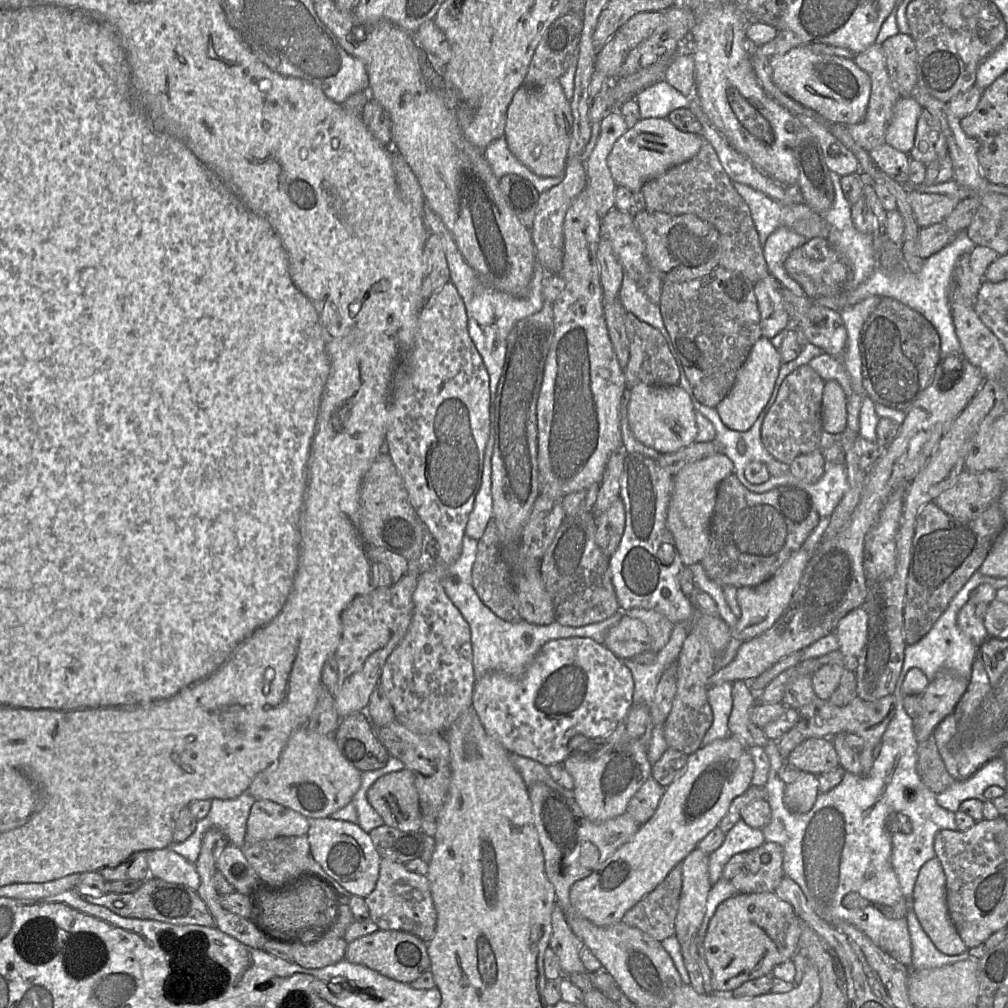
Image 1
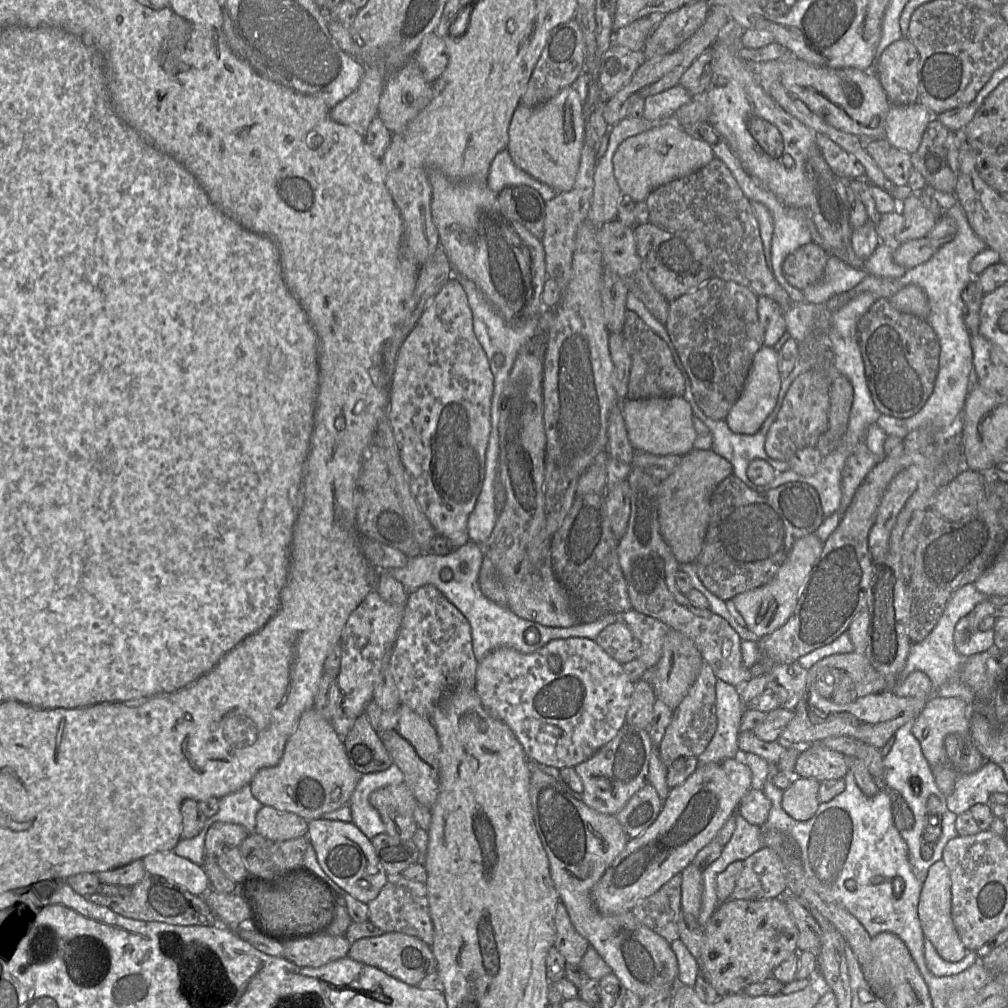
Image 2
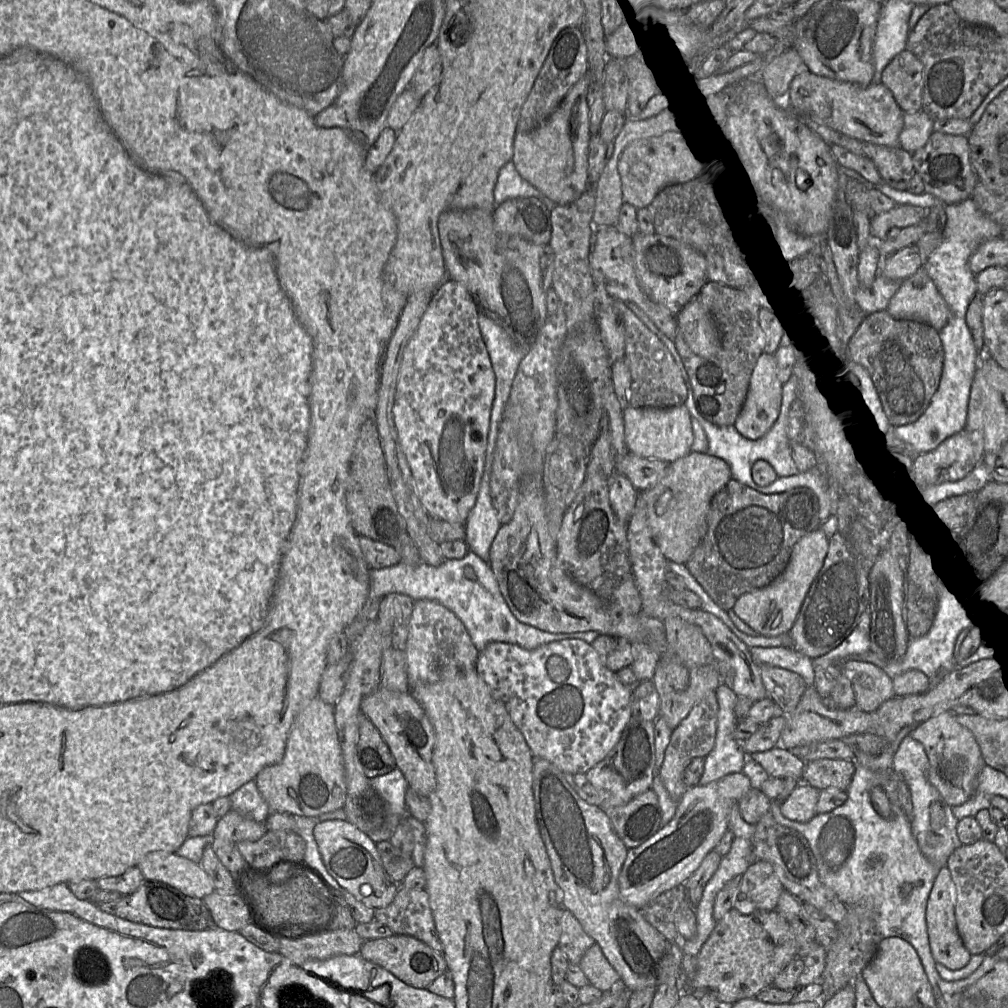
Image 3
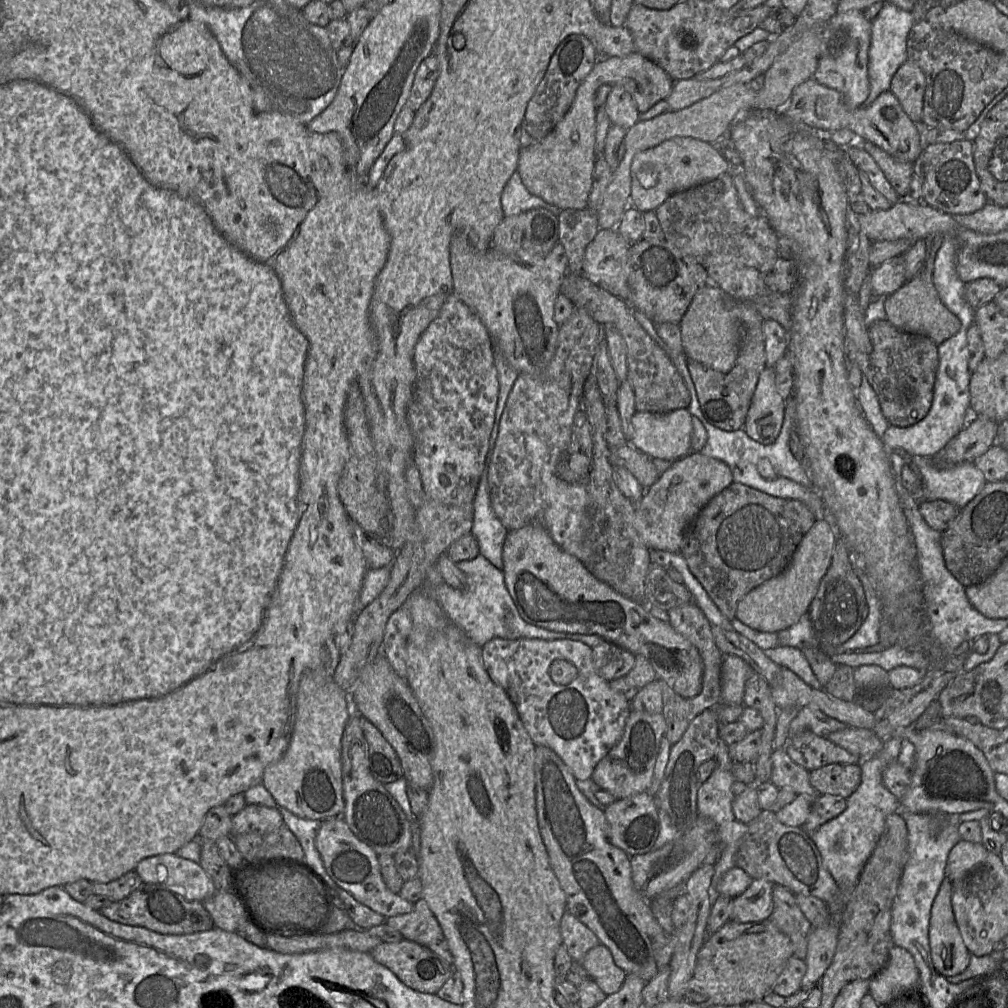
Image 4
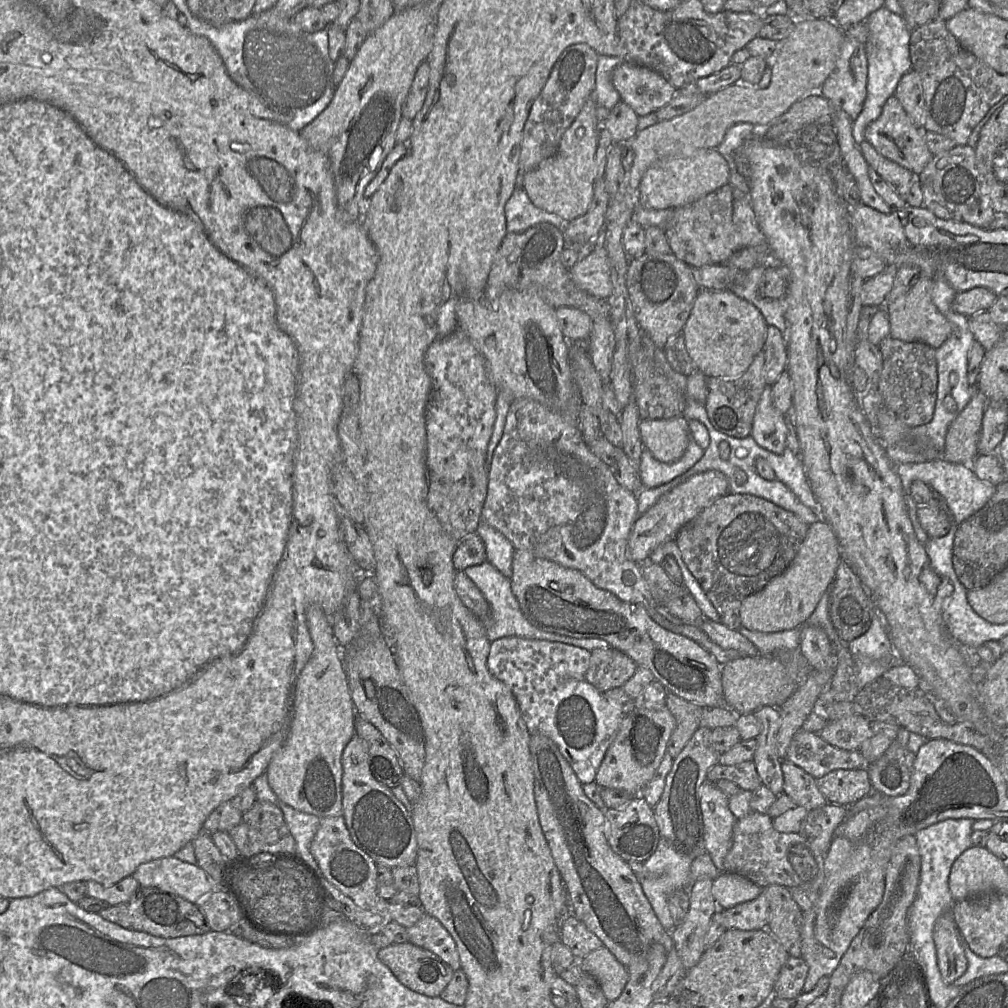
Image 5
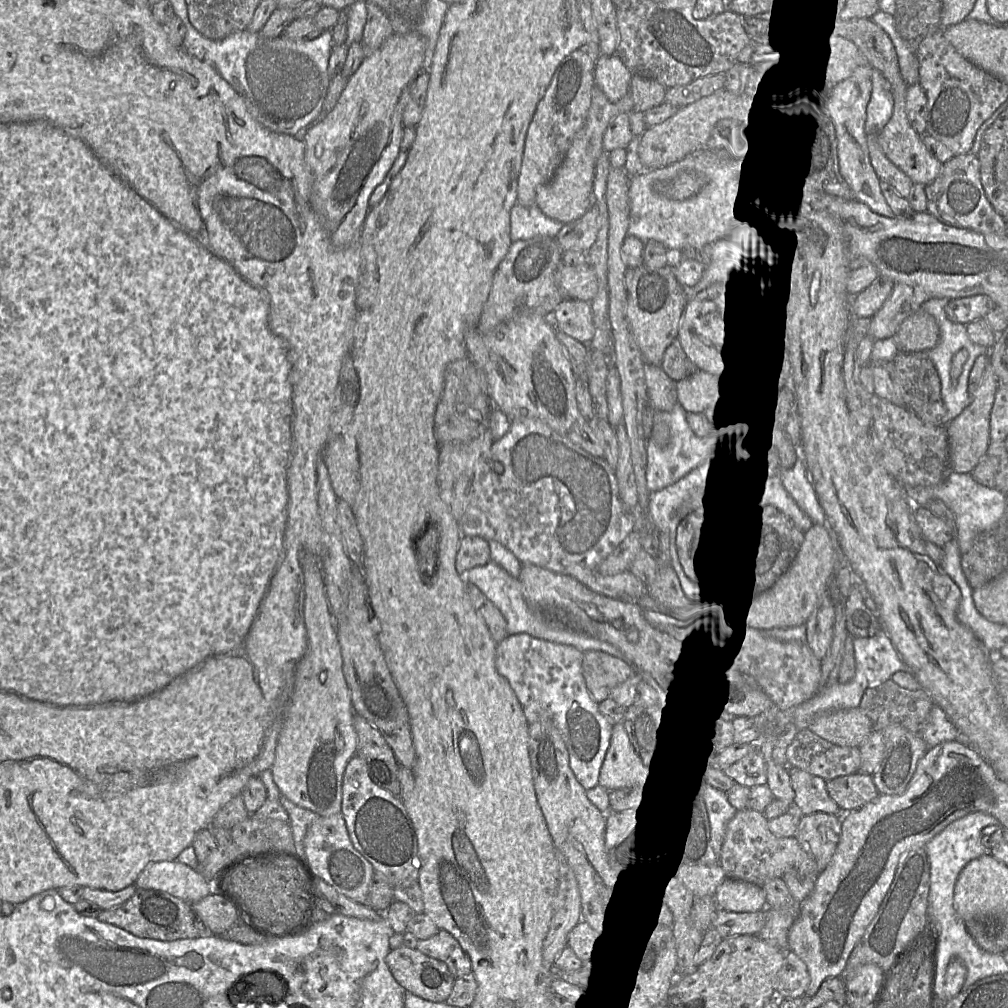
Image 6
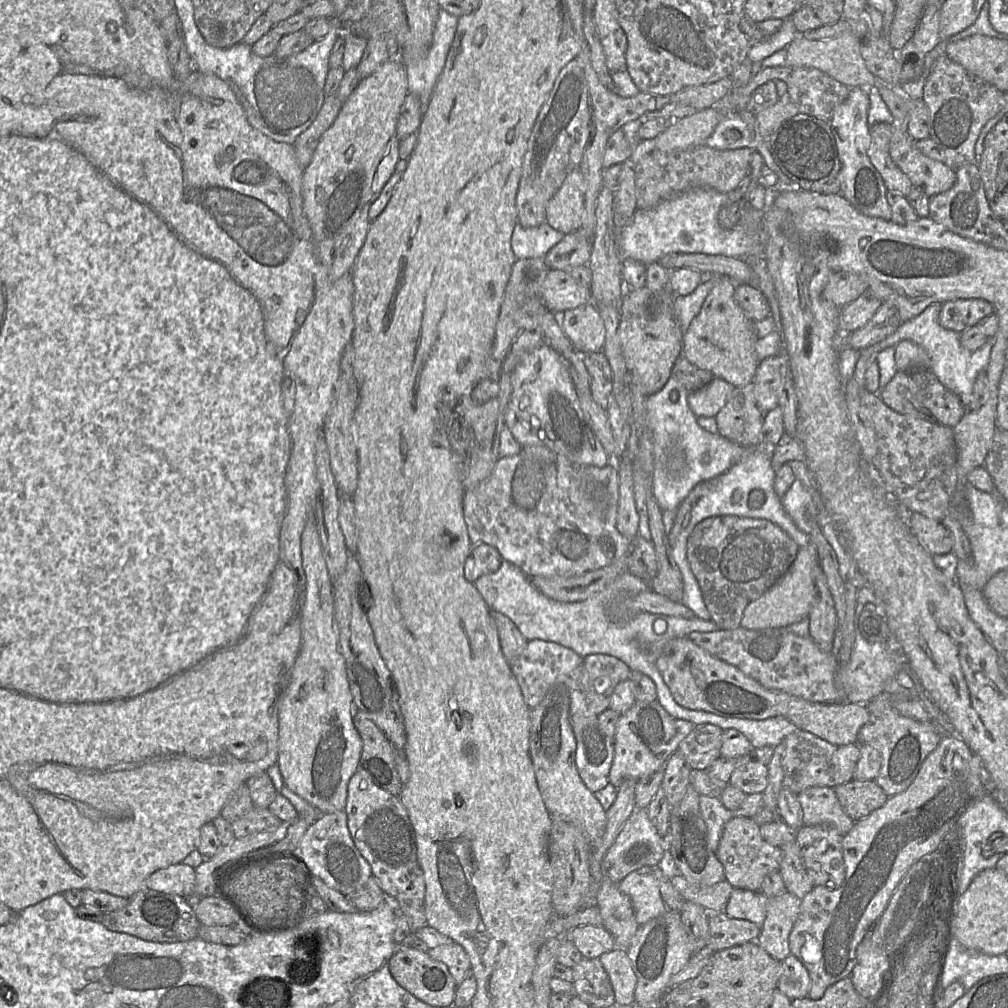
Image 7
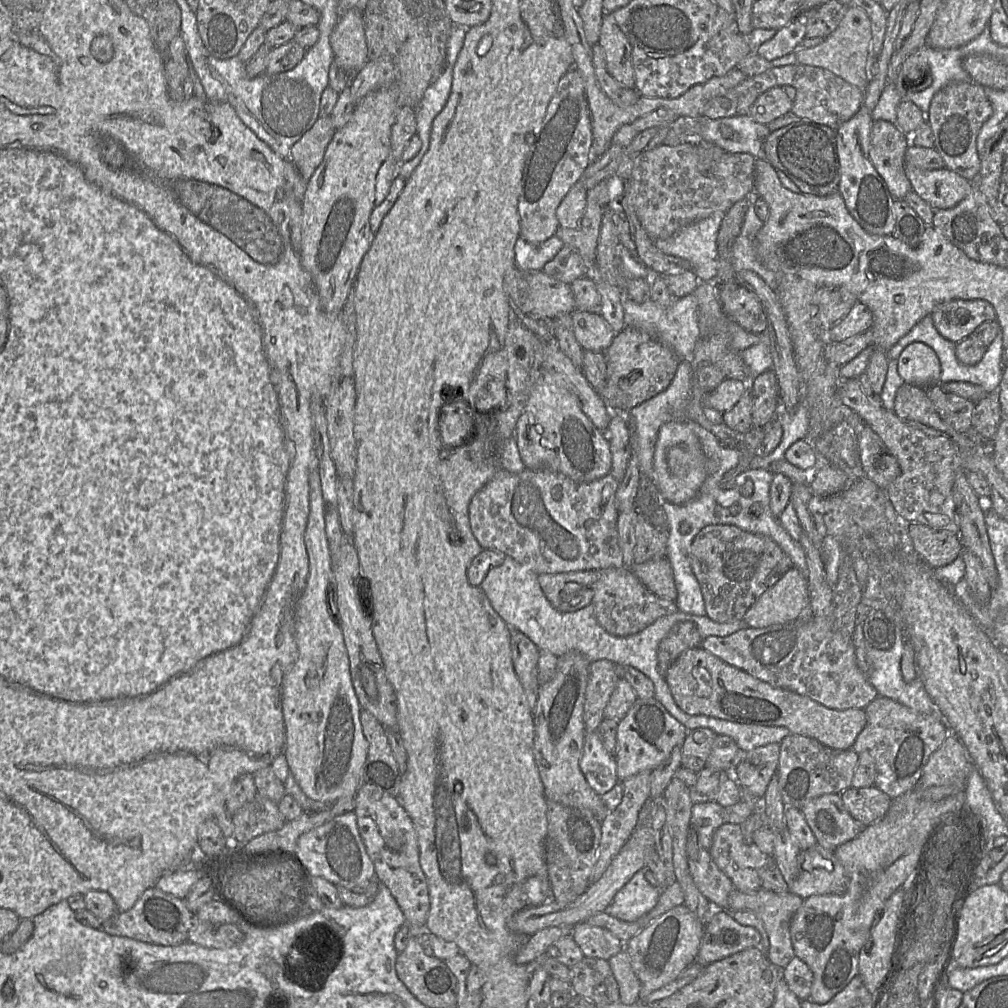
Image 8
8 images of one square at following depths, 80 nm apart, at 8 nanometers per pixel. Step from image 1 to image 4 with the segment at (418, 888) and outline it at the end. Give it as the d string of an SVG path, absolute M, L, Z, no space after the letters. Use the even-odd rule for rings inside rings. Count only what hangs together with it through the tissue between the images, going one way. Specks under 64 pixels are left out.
M424 899L415 902L409 913L386 917L385 922L399 931L404 939L419 943L449 964L453 963L453 956L443 931Z

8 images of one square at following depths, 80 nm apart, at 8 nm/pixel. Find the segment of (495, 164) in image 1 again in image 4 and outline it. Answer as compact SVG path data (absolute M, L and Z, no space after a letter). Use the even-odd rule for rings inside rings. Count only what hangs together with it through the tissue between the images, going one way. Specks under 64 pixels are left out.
M516 170L506 183L501 194L501 207L504 216L512 216L535 208L545 208L557 215L561 211L541 198L532 195L524 186Z

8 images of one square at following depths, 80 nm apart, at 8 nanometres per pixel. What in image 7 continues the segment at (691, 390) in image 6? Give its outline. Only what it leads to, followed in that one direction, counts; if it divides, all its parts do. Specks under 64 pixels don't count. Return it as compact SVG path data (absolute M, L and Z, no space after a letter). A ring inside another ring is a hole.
M714 377L706 386L689 393L689 407L697 417L715 417L726 404L734 387L730 383Z

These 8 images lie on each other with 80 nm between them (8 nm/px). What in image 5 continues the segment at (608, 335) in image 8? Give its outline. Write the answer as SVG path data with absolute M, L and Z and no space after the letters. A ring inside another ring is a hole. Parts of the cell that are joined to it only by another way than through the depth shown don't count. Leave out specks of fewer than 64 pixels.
M561 306L555 311L566 340L578 341L590 338L593 320L587 313L572 306Z

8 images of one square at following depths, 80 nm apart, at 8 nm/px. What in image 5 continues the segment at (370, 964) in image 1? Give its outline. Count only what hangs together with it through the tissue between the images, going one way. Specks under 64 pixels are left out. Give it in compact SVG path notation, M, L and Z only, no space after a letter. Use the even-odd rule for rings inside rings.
M409 941L379 949L378 957L400 983L429 997L438 997L454 973L437 955Z

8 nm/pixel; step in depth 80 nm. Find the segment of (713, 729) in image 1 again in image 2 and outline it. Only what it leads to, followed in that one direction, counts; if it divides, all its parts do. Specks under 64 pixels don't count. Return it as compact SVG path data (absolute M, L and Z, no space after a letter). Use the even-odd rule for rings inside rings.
M717 679L717 728L705 751L698 756L699 764L719 762L740 756L738 734L745 705L740 698L740 688Z

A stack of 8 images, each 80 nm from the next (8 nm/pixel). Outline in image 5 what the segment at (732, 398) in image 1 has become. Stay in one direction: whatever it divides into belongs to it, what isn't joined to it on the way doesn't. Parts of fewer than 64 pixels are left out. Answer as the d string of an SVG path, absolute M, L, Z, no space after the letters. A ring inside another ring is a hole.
M766 384L755 411L750 436L760 447L782 454L787 447L787 430L784 414L772 403L771 390L772 386Z

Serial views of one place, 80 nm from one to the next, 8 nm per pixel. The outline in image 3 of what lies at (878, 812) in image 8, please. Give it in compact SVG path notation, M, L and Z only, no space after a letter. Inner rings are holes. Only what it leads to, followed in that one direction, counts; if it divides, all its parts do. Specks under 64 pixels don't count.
M817 759L806 762L802 781L819 791L838 788L847 791L856 769L855 760Z

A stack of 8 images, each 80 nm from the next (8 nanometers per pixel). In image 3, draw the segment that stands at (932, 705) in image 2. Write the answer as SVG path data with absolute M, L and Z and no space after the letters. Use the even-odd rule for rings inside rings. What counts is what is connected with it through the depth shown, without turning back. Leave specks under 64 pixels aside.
M942 712L928 720L918 724L908 735L920 742L928 758L929 768L927 772L928 782L936 788L948 806L955 807L967 802L975 792L976 780L982 768L986 765L980 748L973 734L956 719L953 712Z

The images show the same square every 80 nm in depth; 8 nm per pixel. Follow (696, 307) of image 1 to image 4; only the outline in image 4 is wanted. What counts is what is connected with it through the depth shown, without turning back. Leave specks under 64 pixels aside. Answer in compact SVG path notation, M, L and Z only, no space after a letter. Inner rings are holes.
M749 303L739 306L744 334L734 367L728 373L715 371L687 357L687 368L694 382L700 409L711 425L727 432L743 429L759 376L766 367L763 318Z

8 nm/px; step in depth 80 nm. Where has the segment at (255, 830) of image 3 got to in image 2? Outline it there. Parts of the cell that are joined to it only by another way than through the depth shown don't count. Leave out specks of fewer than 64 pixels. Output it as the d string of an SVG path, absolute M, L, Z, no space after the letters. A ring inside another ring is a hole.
M213 823L205 837L205 858L217 858L224 849L239 847L248 835L241 825Z

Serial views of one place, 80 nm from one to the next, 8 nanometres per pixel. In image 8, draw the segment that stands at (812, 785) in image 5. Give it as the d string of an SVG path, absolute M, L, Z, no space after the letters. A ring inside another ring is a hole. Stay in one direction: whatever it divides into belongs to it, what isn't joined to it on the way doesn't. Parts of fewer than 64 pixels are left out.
M840 794L814 798L801 811L817 843L829 850L854 839L864 828L846 810Z

